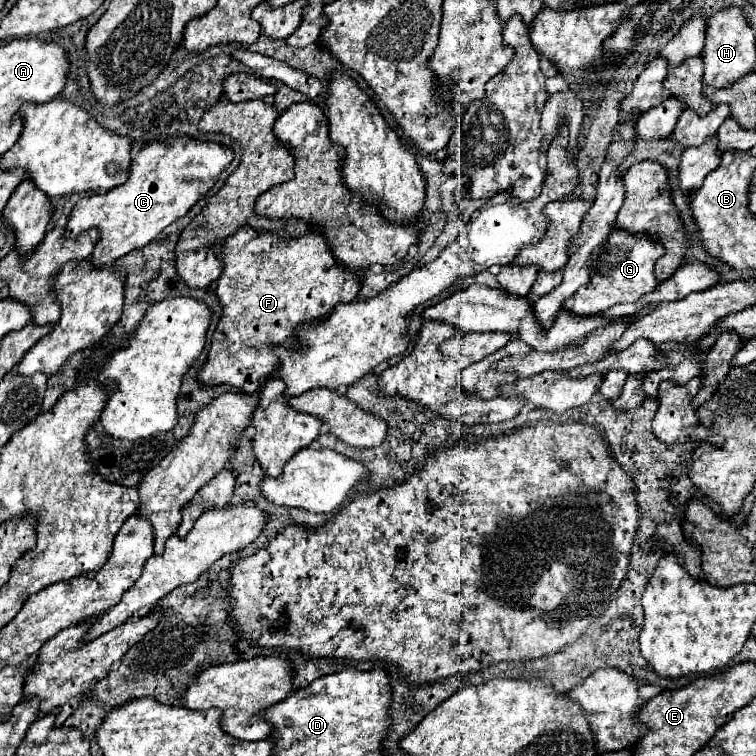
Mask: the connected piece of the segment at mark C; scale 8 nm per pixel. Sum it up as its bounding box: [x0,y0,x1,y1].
[65,136,233,268]

